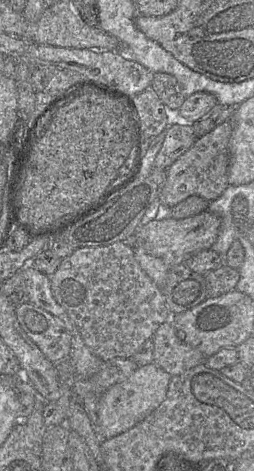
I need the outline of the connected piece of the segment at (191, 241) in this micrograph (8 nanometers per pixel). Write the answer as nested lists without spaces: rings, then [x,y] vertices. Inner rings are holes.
[[[207,210],[183,219],[161,217],[139,226],[132,239],[132,245],[142,246],[147,253],[162,259],[168,267],[172,267],[183,264],[202,250],[210,249],[218,237],[220,225],[220,218]]]

